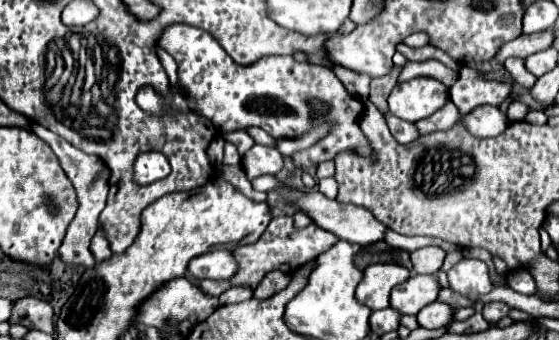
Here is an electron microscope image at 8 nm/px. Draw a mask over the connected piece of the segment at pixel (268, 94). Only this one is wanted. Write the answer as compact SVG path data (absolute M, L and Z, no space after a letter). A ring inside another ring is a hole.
M173 23L167 25L159 37L163 47L177 61L177 85L169 87L167 95L159 95L153 87L145 85L137 91L137 105L153 117L177 115L195 111L197 115L213 121L221 135L241 131L249 125L265 129L271 137L299 139L321 123L333 123L333 129L315 145L291 155L297 169L319 165L321 161L335 159L341 151L353 151L359 157L371 155L371 145L361 129L365 105L357 95L351 95L331 67L297 63L291 55L267 55L251 65L237 65L225 49L203 29ZM309 101L319 101L327 107L325 113L313 115Z

